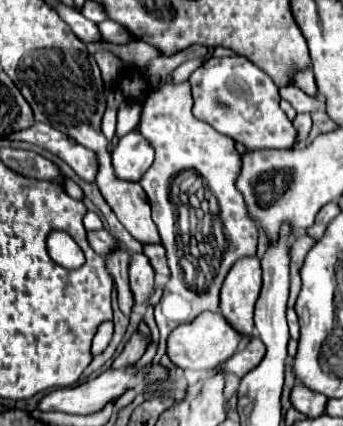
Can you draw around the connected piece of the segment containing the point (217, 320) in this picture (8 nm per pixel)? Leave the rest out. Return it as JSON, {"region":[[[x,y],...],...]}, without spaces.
{"region":[[[202,313],[202,315],[198,315],[198,319],[184,323],[170,333],[170,337],[166,341],[166,355],[180,369],[208,371],[208,369],[216,369],[222,363],[226,363],[226,359],[236,353],[240,343],[246,343],[246,339],[242,335],[238,335],[230,327],[230,323],[226,323],[226,319],[222,319],[220,313]]]}

